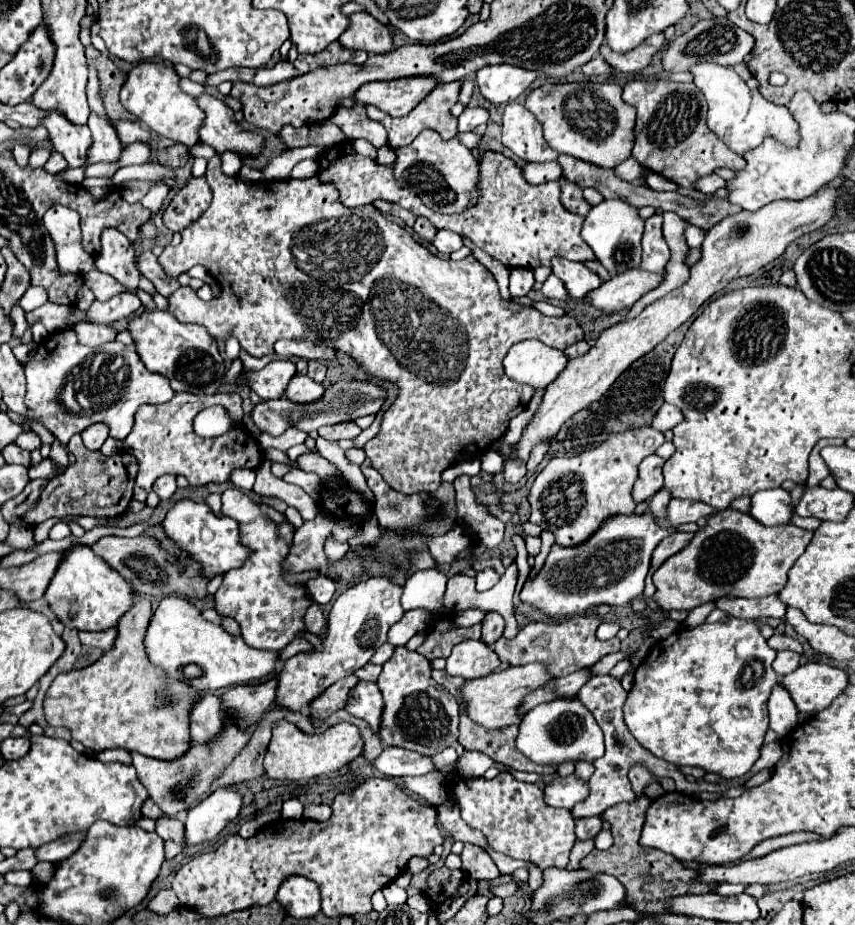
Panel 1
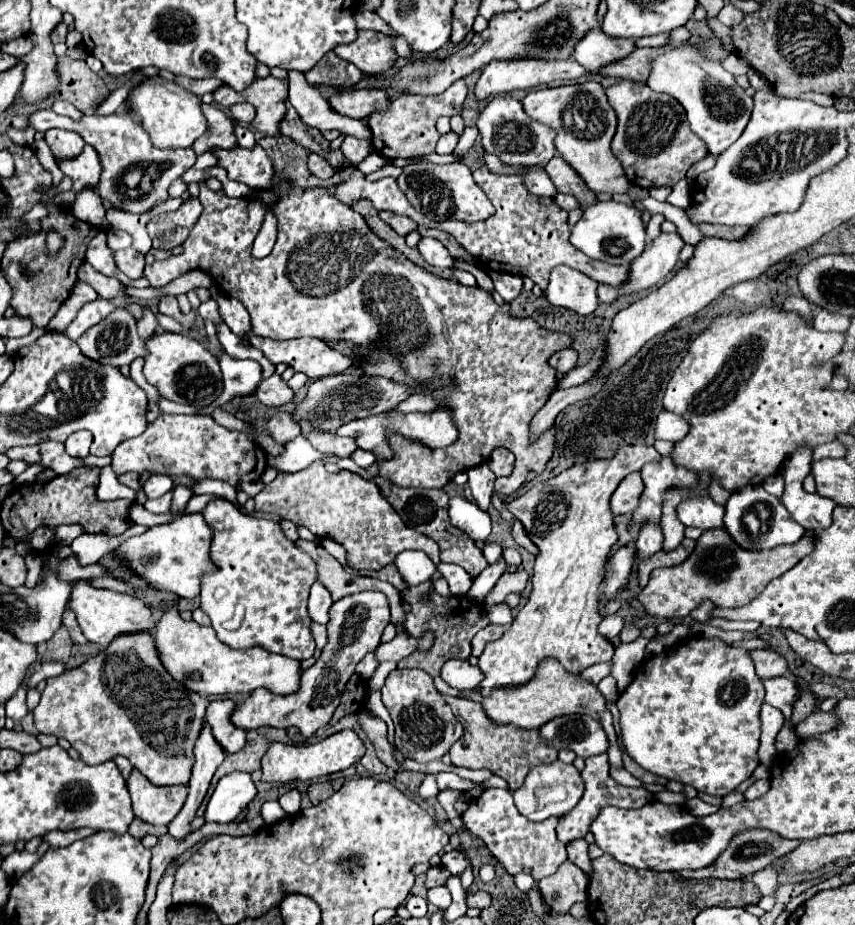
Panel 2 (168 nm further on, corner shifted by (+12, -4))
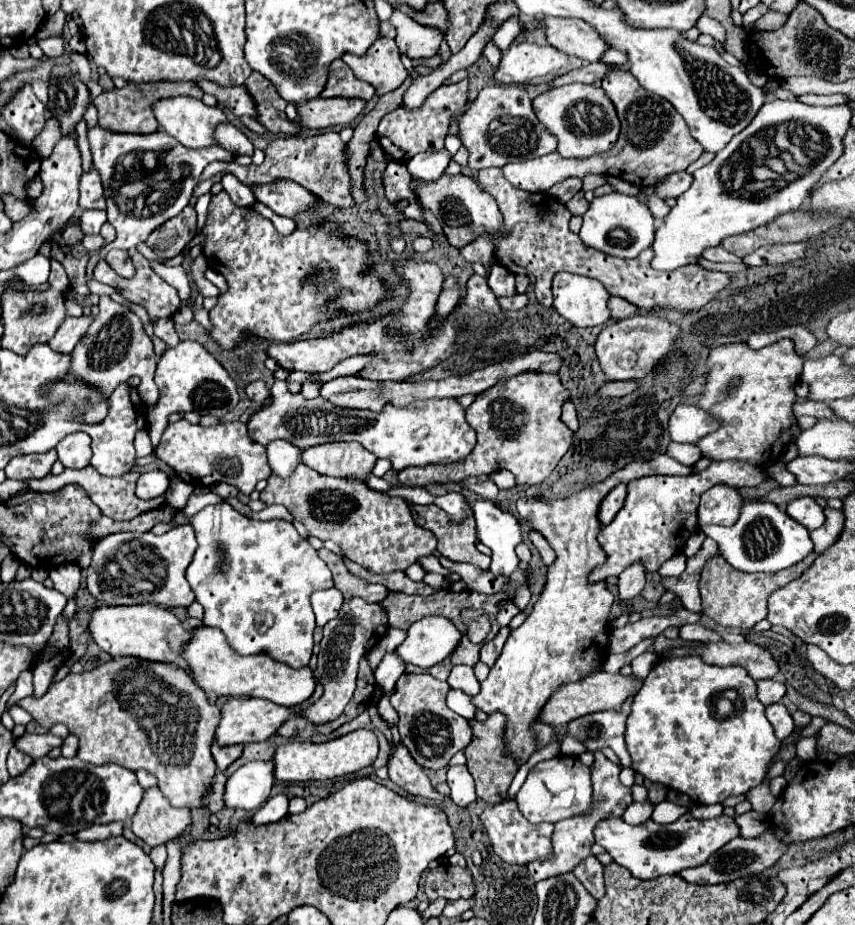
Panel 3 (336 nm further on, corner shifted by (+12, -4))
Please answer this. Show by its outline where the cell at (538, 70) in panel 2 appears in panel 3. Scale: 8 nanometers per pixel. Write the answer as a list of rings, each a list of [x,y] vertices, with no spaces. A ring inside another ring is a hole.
[[[522,41],[522,43],[514,43],[510,45],[504,53],[502,53],[502,61],[494,73],[494,81],[504,83],[504,85],[522,85],[522,83],[552,83],[554,79],[558,79],[560,75],[574,71],[582,65],[582,61],[578,57],[570,57],[558,49],[554,49],[552,45],[538,45],[538,43],[530,43],[530,41]]]

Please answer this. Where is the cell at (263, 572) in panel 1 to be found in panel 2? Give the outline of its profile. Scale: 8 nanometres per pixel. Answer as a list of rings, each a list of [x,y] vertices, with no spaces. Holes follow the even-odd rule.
[[[214,499],[202,509],[204,521],[212,529],[212,545],[210,545],[210,559],[216,565],[216,573],[202,575],[200,583],[200,609],[210,617],[216,637],[228,645],[230,649],[248,649],[248,647],[262,647],[270,653],[278,653],[296,661],[310,659],[316,645],[310,633],[312,619],[306,611],[308,591],[312,583],[318,579],[316,563],[310,555],[296,547],[290,541],[280,523],[262,517],[250,517],[238,511],[226,499]]]

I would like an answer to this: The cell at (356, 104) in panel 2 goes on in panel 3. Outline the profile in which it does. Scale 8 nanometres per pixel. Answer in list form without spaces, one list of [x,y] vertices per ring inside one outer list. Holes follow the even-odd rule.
[[[310,99],[298,105],[300,125],[312,129],[326,129],[334,125],[350,125],[366,107],[364,99]]]

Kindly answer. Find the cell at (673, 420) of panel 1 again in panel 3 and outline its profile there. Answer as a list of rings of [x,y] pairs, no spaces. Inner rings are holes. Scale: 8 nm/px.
[[[678,405],[668,421],[668,431],[672,441],[696,443],[700,437],[716,431],[716,421],[700,407]]]

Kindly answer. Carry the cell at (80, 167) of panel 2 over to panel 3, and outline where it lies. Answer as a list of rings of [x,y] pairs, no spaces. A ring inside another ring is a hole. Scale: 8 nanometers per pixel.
[[[94,167],[80,177],[80,207],[82,209],[106,209],[100,173]]]

